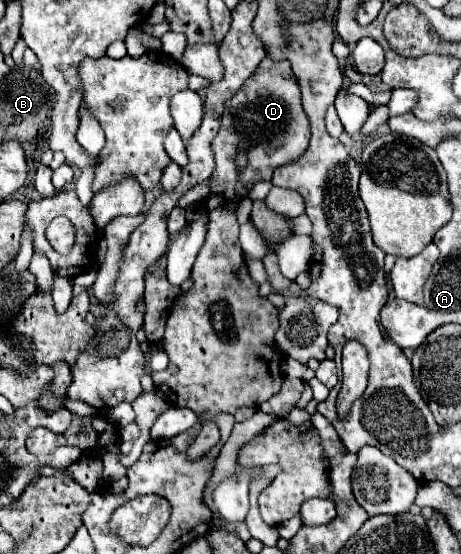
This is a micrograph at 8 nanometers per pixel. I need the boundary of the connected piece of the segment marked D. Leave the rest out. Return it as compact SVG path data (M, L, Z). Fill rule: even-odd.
M266 57L258 65L254 75L240 87L240 91L236 91L234 97L228 99L228 111L222 115L222 127L220 127L218 135L214 137L214 141L212 141L216 167L214 167L214 173L210 175L210 193L208 193L208 197L210 195L222 195L224 199L230 199L230 201L244 199L250 193L250 189L254 187L254 183L270 181L274 169L302 157L302 153L306 151L308 141L310 141L310 123L308 123L308 117L306 117L306 113L302 109L298 81L292 75L290 63L288 61L272 61L270 57ZM240 149L248 157L248 167L246 167L248 177L236 165L236 155L238 155Z

